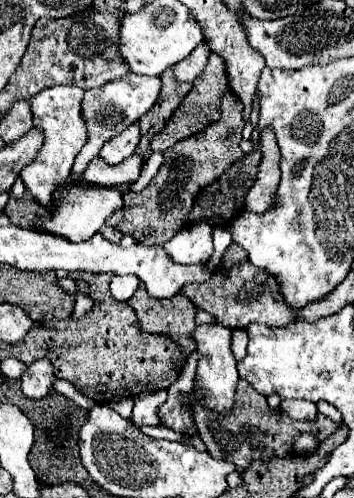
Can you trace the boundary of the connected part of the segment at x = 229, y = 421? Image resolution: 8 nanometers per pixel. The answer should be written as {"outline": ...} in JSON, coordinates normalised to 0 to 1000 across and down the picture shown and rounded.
{"outline":[[[678,761],[678,769],[672,769],[667,817],[661,817],[655,833],[633,837],[621,829],[605,829],[605,825],[588,825],[588,821],[554,813],[548,849],[554,849],[554,861],[565,869],[565,882],[588,898],[588,910],[605,922],[655,926],[678,950],[701,946],[701,938],[723,922],[757,926],[757,922],[774,922],[774,918],[831,914],[825,882],[836,873],[870,869],[870,873],[893,873],[904,886],[915,886],[927,873],[938,873],[955,861],[955,853],[910,829],[898,829],[893,841],[881,849],[870,849],[870,845],[831,845],[814,833],[802,833],[802,825],[791,825],[791,821],[768,825],[751,809],[751,797],[734,793],[729,785],[718,785],[701,773],[701,765],[689,765],[689,761]]]}

